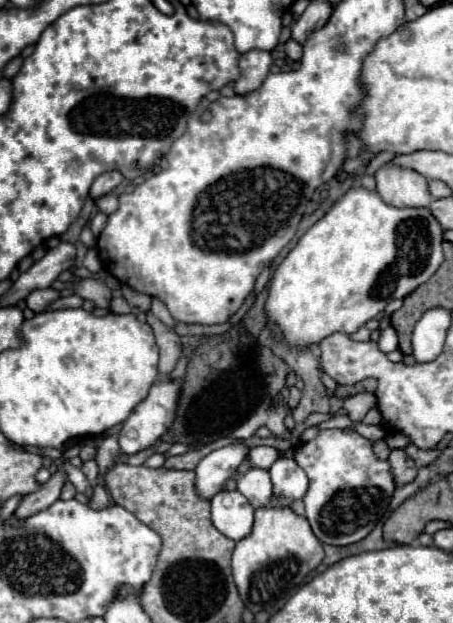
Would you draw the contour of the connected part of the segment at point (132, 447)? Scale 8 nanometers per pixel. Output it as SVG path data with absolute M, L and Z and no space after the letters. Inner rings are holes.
M161 381L161 383L155 383L147 395L147 399L143 399L135 409L133 413L129 415L129 419L123 423L123 429L119 433L119 447L121 447L121 453L125 455L135 455L143 449L149 449L153 447L159 437L171 427L173 419L175 419L175 407L177 407L177 395L179 395L179 383L175 381Z

